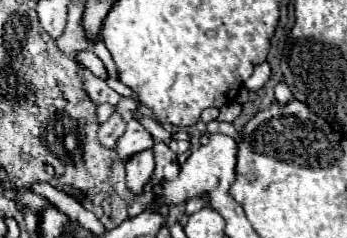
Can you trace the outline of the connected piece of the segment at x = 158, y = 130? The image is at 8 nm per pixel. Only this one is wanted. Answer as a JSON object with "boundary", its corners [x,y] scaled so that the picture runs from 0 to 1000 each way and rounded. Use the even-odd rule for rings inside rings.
{"boundary":[[[383,466],[383,492],[389,500],[401,500],[401,517],[447,576],[447,584],[481,584],[476,601],[487,601],[493,592],[493,559],[487,550],[476,550],[452,508],[441,508],[435,492],[424,492],[424,483],[412,483],[406,466]]]}

